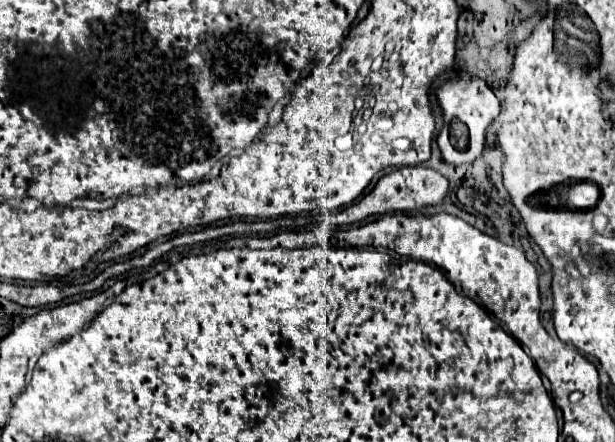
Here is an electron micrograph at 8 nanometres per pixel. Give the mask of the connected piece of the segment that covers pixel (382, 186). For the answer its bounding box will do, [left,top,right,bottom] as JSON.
[330,165,448,225]

